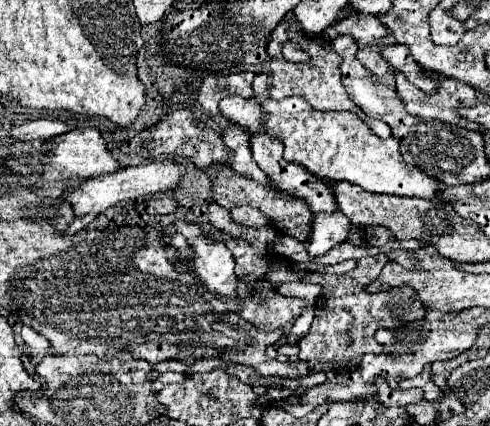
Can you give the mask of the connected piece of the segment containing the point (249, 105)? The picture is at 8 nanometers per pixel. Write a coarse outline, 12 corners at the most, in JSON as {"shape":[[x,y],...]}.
{"shape":[[226,97],[220,115],[262,129],[264,111],[256,99]]}

